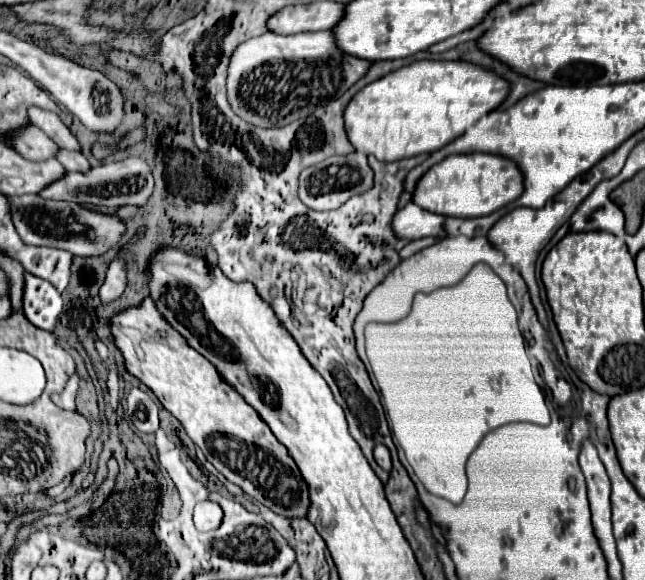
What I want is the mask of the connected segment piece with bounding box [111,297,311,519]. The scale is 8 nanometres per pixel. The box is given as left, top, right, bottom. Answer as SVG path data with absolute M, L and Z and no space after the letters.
M151 297L143 299L139 307L121 311L111 321L111 333L115 345L123 351L127 371L139 377L159 397L163 407L183 423L191 441L219 473L273 513L291 519L307 517L307 507L311 505L309 487L287 447L271 435L259 413L215 371L215 365L197 355L187 339L159 315Z

